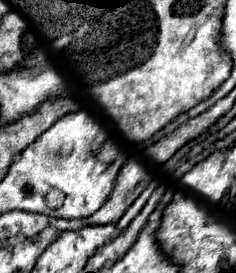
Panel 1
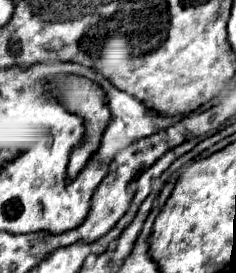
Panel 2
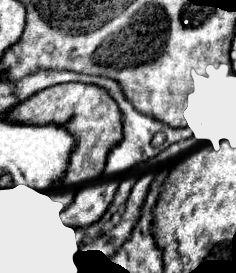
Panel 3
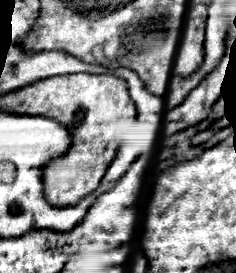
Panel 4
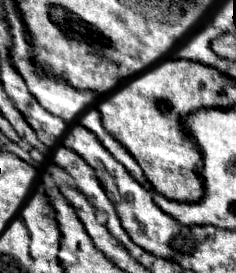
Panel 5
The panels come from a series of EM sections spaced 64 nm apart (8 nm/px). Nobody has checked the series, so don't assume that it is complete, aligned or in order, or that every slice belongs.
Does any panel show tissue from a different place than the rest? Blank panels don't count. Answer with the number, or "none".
none

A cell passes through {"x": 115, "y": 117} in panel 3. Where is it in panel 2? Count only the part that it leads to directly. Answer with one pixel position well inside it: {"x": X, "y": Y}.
{"x": 81, "y": 97}

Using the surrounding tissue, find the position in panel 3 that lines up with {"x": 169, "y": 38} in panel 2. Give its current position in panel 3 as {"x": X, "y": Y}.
{"x": 173, "y": 49}

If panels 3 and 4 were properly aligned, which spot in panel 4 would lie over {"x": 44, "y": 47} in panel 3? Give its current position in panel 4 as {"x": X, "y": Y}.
{"x": 53, "y": 36}

